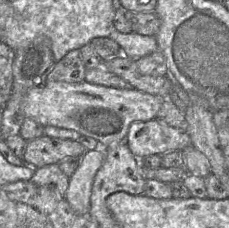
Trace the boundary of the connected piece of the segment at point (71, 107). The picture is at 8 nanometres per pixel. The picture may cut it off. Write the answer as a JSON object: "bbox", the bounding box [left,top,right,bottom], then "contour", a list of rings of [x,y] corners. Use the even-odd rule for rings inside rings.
{"bbox":[22,81,165,150],"contour":[[[47,81],[43,86],[31,88],[22,102],[25,118],[42,125],[55,126],[78,132],[102,145],[105,150],[125,140],[134,122],[147,122],[157,118],[165,98],[130,88],[116,89],[83,81],[77,84]]]}

